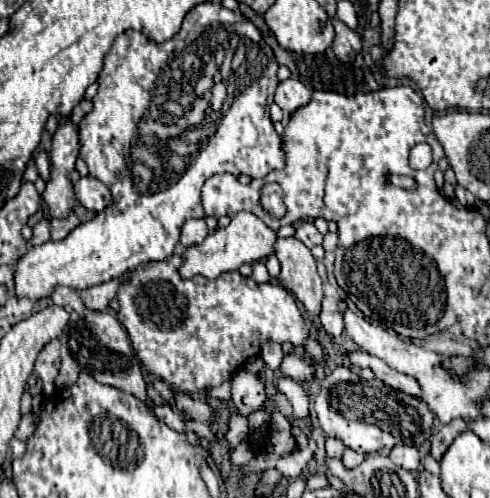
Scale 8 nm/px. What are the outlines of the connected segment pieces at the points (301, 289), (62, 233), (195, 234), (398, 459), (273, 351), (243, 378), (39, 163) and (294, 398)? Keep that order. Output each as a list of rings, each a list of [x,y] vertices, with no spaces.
[[[290,236],[278,238],[276,256],[282,264],[278,276],[280,284],[292,292],[310,314],[318,314],[322,302],[322,280],[316,272],[312,252],[300,240]]]
[[[72,212],[68,218],[62,218],[62,220],[58,220],[58,218],[52,218],[50,220],[50,236],[52,236],[52,240],[62,240],[62,238],[66,238],[68,234],[70,234],[70,230],[74,230],[78,226],[78,216]]]
[[[192,218],[192,220],[186,220],[186,222],[184,222],[180,244],[182,244],[184,248],[190,248],[190,246],[196,246],[196,244],[202,244],[206,236],[208,236],[206,222]]]
[[[396,446],[390,450],[390,460],[410,472],[416,472],[420,466],[420,456],[418,456],[418,448],[416,446]]]
[[[266,342],[264,348],[262,348],[262,360],[272,368],[272,370],[278,370],[280,368],[280,362],[284,358],[284,352],[280,348],[280,344],[276,342]]]
[[[238,372],[232,378],[232,402],[242,416],[248,418],[252,412],[263,409],[265,398],[265,384],[260,375]]]
[[[38,152],[36,158],[34,158],[34,162],[36,162],[36,168],[38,168],[38,174],[40,174],[44,180],[48,180],[48,178],[50,178],[50,162],[48,162],[48,154],[46,154],[46,152]]]
[[[280,376],[277,387],[280,392],[284,392],[290,398],[290,402],[294,406],[294,412],[296,412],[296,418],[308,422],[310,420],[310,416],[308,416],[308,396],[304,392],[304,386],[300,382],[288,378],[288,376]]]

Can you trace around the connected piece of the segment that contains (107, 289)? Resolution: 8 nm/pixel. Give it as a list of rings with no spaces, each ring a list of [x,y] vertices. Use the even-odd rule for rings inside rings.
[[[116,278],[116,280],[110,280],[110,282],[104,282],[104,284],[82,290],[80,296],[82,296],[86,308],[90,308],[90,310],[106,310],[108,302],[112,298],[116,298],[118,284],[120,284],[120,280]]]

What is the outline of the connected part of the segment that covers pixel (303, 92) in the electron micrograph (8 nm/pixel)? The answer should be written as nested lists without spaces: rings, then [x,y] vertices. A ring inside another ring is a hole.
[[[284,80],[278,84],[278,90],[276,90],[276,104],[282,108],[284,116],[290,116],[294,114],[298,108],[306,106],[312,98],[312,90],[306,85],[302,84],[300,80]]]

